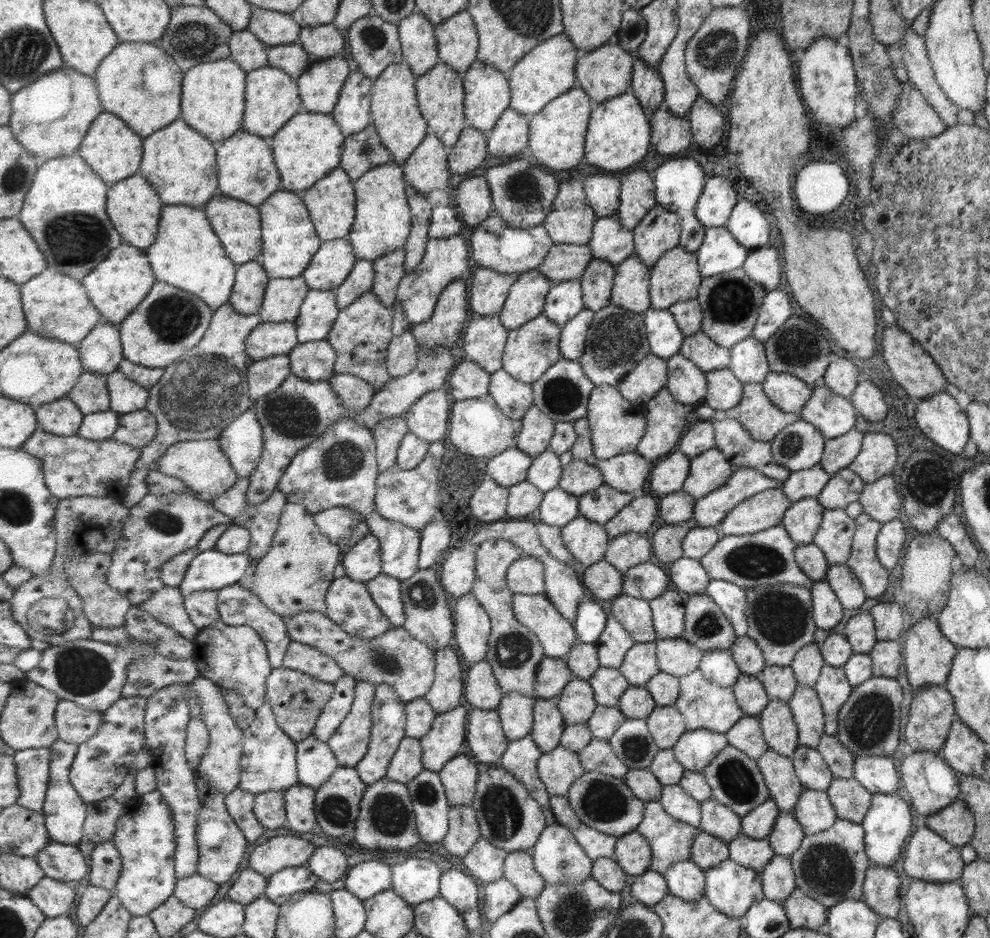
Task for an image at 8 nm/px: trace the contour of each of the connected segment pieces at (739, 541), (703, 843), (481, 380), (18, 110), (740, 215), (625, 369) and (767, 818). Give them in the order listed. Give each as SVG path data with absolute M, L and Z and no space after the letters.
M776 525L753 534L721 535L700 562L711 580L725 580L736 583L742 588L756 588L760 584L784 582L810 589L812 581L798 569L795 563L793 556L795 546L785 530L780 525Z
M700 830L692 846L692 860L702 871L709 870L728 858L728 845L711 834Z
M465 359L457 365L448 380L455 401L481 398L490 394L492 373L476 362Z
M64 66L44 74L12 95L13 114L9 126L16 139L35 156L57 158L78 154L96 118L105 111L95 76Z
M745 199L733 206L731 216L724 227L748 250L765 247L767 244L769 224L761 216L761 212Z
M612 303L595 313L588 332L586 351L579 362L596 386L617 387L628 372L636 368L651 352L644 313L636 313Z
M768 797L765 802L741 817L740 832L749 838L765 839L778 814L773 799Z

